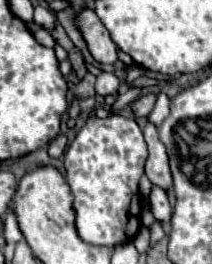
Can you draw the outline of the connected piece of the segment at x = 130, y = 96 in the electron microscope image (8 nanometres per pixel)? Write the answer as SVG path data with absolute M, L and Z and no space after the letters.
M130 87L126 93L120 93L120 95L118 95L118 99L114 101L114 105L112 105L110 109L112 109L112 111L120 111L122 107L130 105L130 103L138 97L138 93L140 93L140 89L138 89L138 87Z

